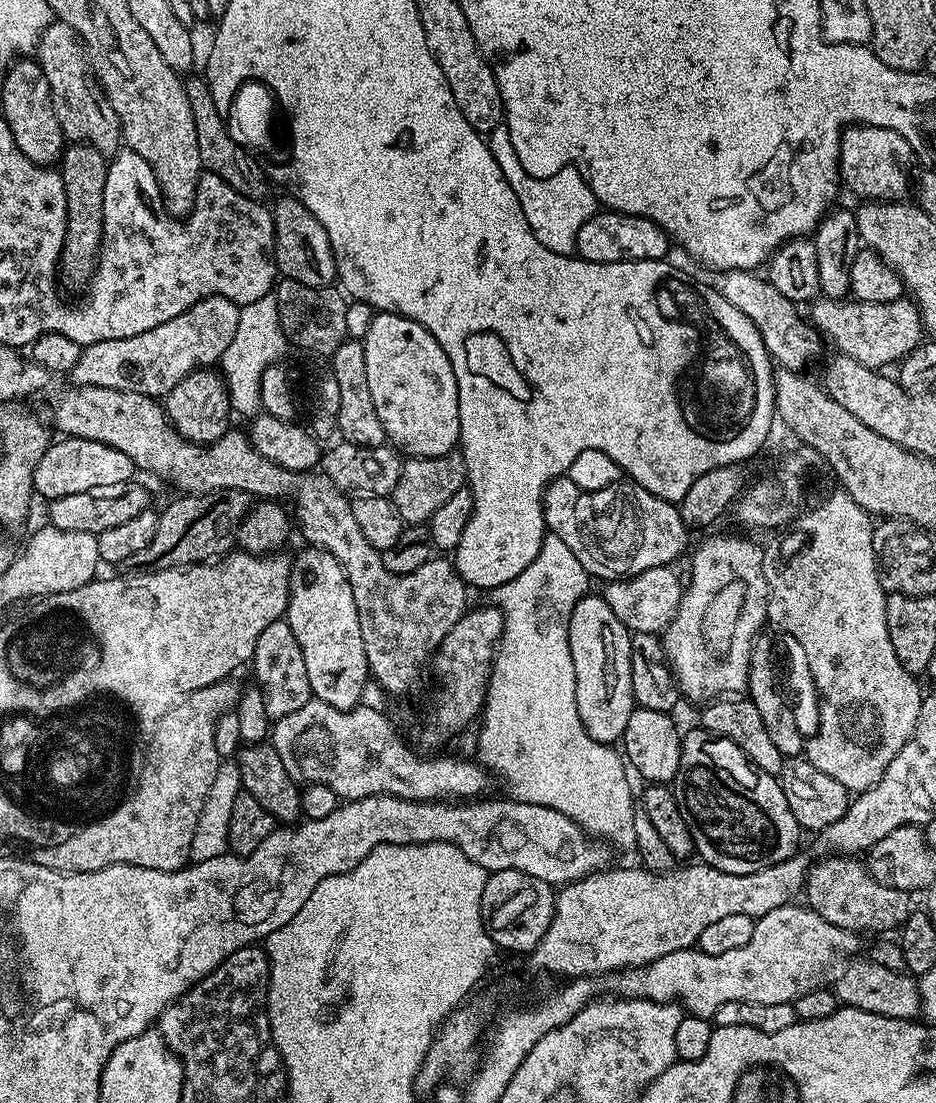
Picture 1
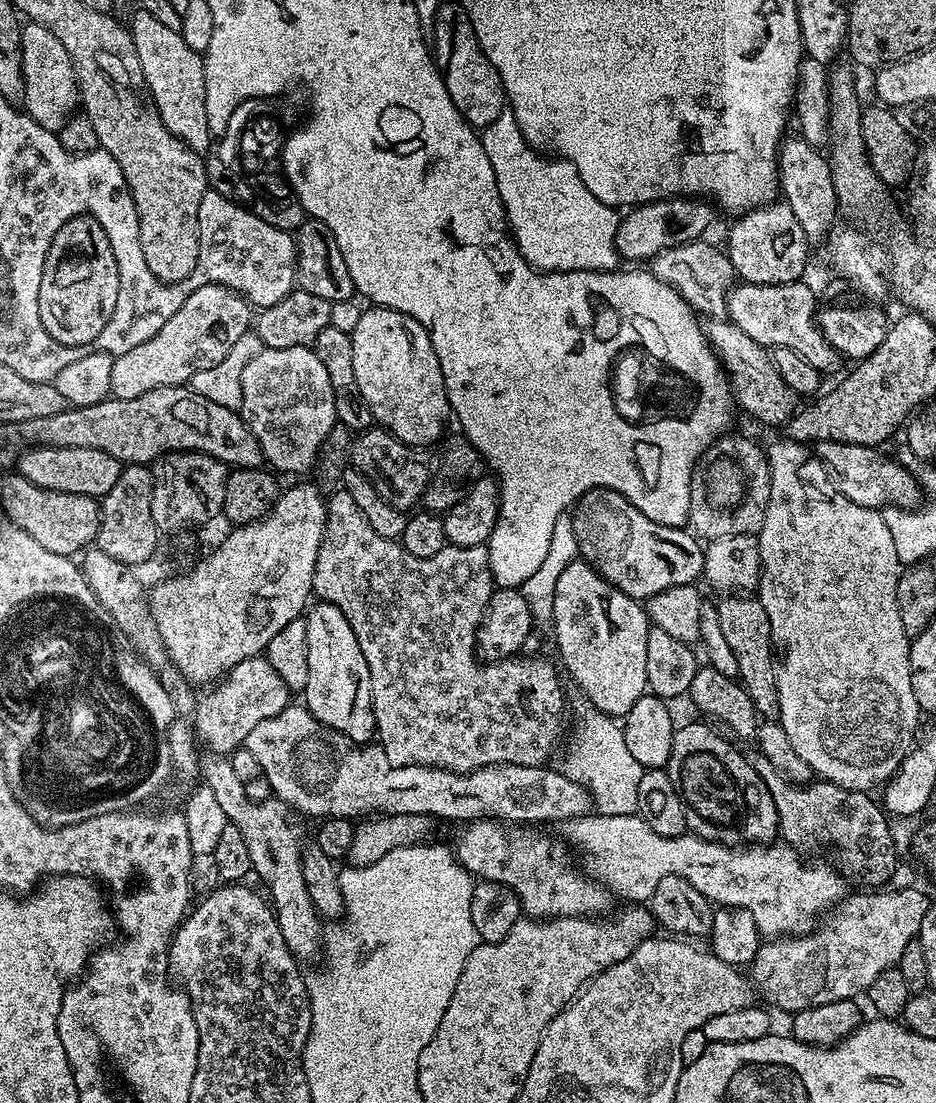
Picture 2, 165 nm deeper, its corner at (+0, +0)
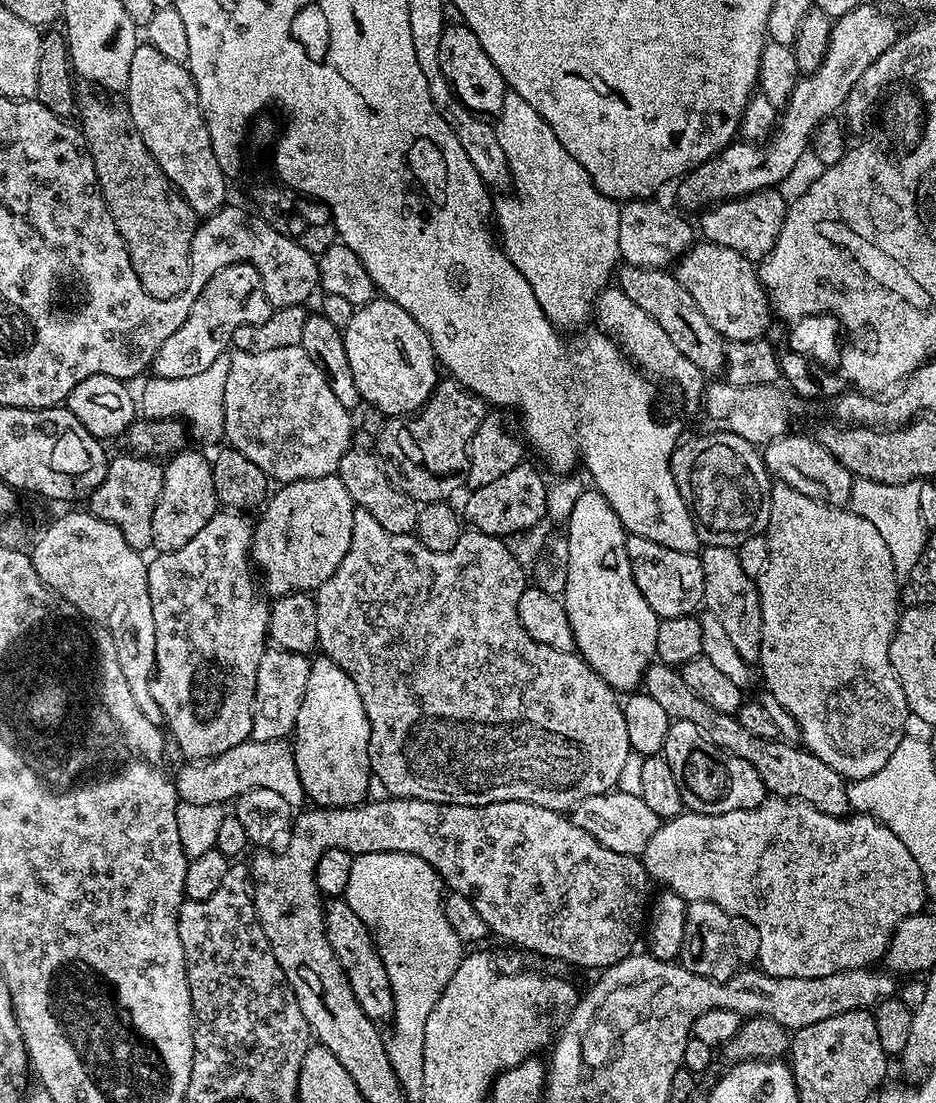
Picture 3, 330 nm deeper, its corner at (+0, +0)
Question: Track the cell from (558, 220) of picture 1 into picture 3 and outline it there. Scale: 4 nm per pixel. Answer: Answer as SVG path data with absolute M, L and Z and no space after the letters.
M505 91L500 115L495 117L494 127L498 146L506 154L506 162L512 175L512 188L516 200L499 200L494 204L494 224L498 229L498 240L510 262L530 282L538 306L546 318L557 329L572 328L584 319L589 319L590 305L596 297L609 287L611 278L621 263L618 250L618 218L621 205L617 201L603 196L594 186L594 182L570 158L566 146L558 142L558 134L550 130L546 118L526 98L517 92Z

